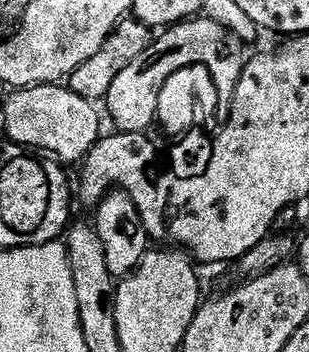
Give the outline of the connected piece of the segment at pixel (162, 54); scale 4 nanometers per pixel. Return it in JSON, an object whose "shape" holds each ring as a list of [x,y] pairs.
{"shape":[[[195,16],[185,22],[179,22],[176,26],[163,29],[162,34],[153,39],[148,48],[144,48],[144,52],[140,52],[140,56],[136,56],[136,60],[132,60],[132,64],[128,64],[128,68],[124,68],[124,72],[120,72],[120,76],[116,76],[116,80],[112,80],[112,88],[108,88],[104,99],[104,107],[110,113],[110,118],[115,122],[117,129],[123,134],[141,134],[151,129],[151,119],[156,115],[156,104],[158,97],[161,95],[161,89],[164,88],[165,80],[176,66],[185,66],[186,62],[206,62],[206,66],[210,66],[210,70],[214,70],[214,74],[218,74],[218,86],[222,86],[222,93],[229,100],[233,98],[236,90],[236,84],[242,75],[242,69],[248,61],[248,54],[245,54],[244,44],[236,36],[227,34],[224,28],[220,28],[220,24],[216,24],[212,20],[208,20],[204,16]]]}

